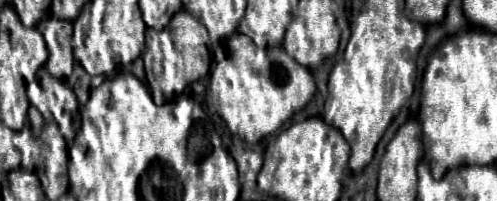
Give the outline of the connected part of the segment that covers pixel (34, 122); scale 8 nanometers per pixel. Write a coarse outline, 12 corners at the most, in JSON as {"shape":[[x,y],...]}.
{"shape":[[30,107],[32,135],[40,137],[44,119],[36,107]]}

